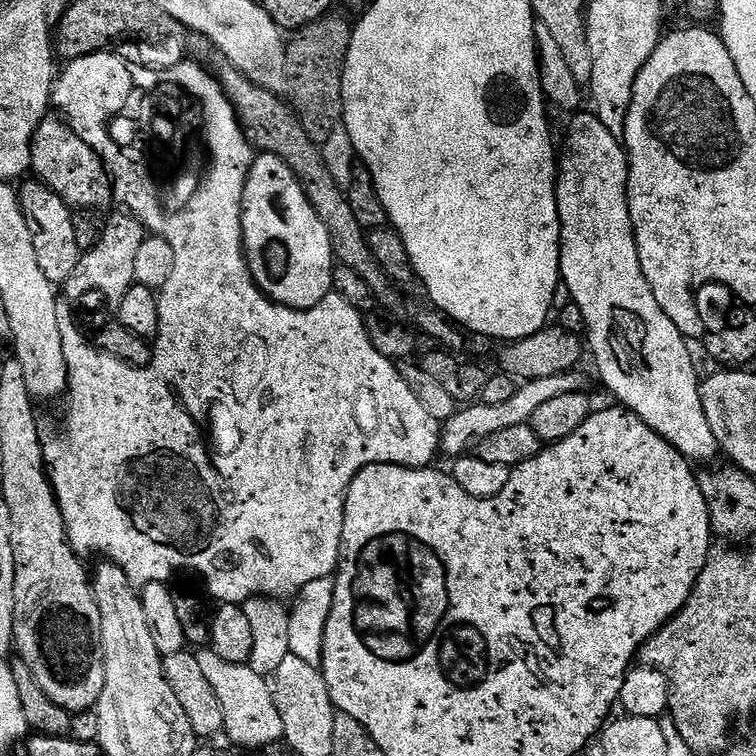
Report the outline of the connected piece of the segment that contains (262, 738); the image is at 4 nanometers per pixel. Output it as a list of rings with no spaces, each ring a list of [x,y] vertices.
[[[211,650],[196,652],[200,669],[214,686],[218,694],[218,703],[222,706],[223,735],[229,736],[236,744],[244,748],[268,748],[271,744],[280,744],[284,738],[282,714],[274,706],[271,683],[262,674],[254,674],[249,664],[235,664],[218,658]]]

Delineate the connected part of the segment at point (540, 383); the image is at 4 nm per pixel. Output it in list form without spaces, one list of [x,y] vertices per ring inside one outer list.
[[[580,370],[554,374],[554,378],[538,378],[521,383],[517,387],[514,398],[501,402],[498,406],[486,406],[473,402],[461,407],[449,420],[443,421],[440,429],[440,452],[448,458],[459,458],[481,440],[490,438],[490,434],[498,434],[502,430],[510,430],[510,426],[518,426],[531,421],[534,410],[550,402],[550,398],[558,398],[558,394],[574,394],[585,391],[584,376]]]

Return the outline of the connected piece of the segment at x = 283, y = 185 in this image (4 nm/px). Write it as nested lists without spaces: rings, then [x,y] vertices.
[[[260,152],[250,166],[242,198],[242,230],[250,274],[276,304],[313,308],[333,291],[330,234],[310,206],[294,170],[269,152]]]

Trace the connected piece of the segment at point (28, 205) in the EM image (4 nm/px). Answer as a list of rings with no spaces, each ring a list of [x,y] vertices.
[[[35,178],[28,179],[19,185],[18,195],[26,226],[30,226],[30,238],[34,238],[34,255],[38,257],[38,270],[42,270],[46,278],[50,278],[53,286],[62,286],[71,278],[74,270],[78,270],[78,262],[82,255],[74,236],[74,212],[61,196],[50,190],[50,186],[40,183]]]

